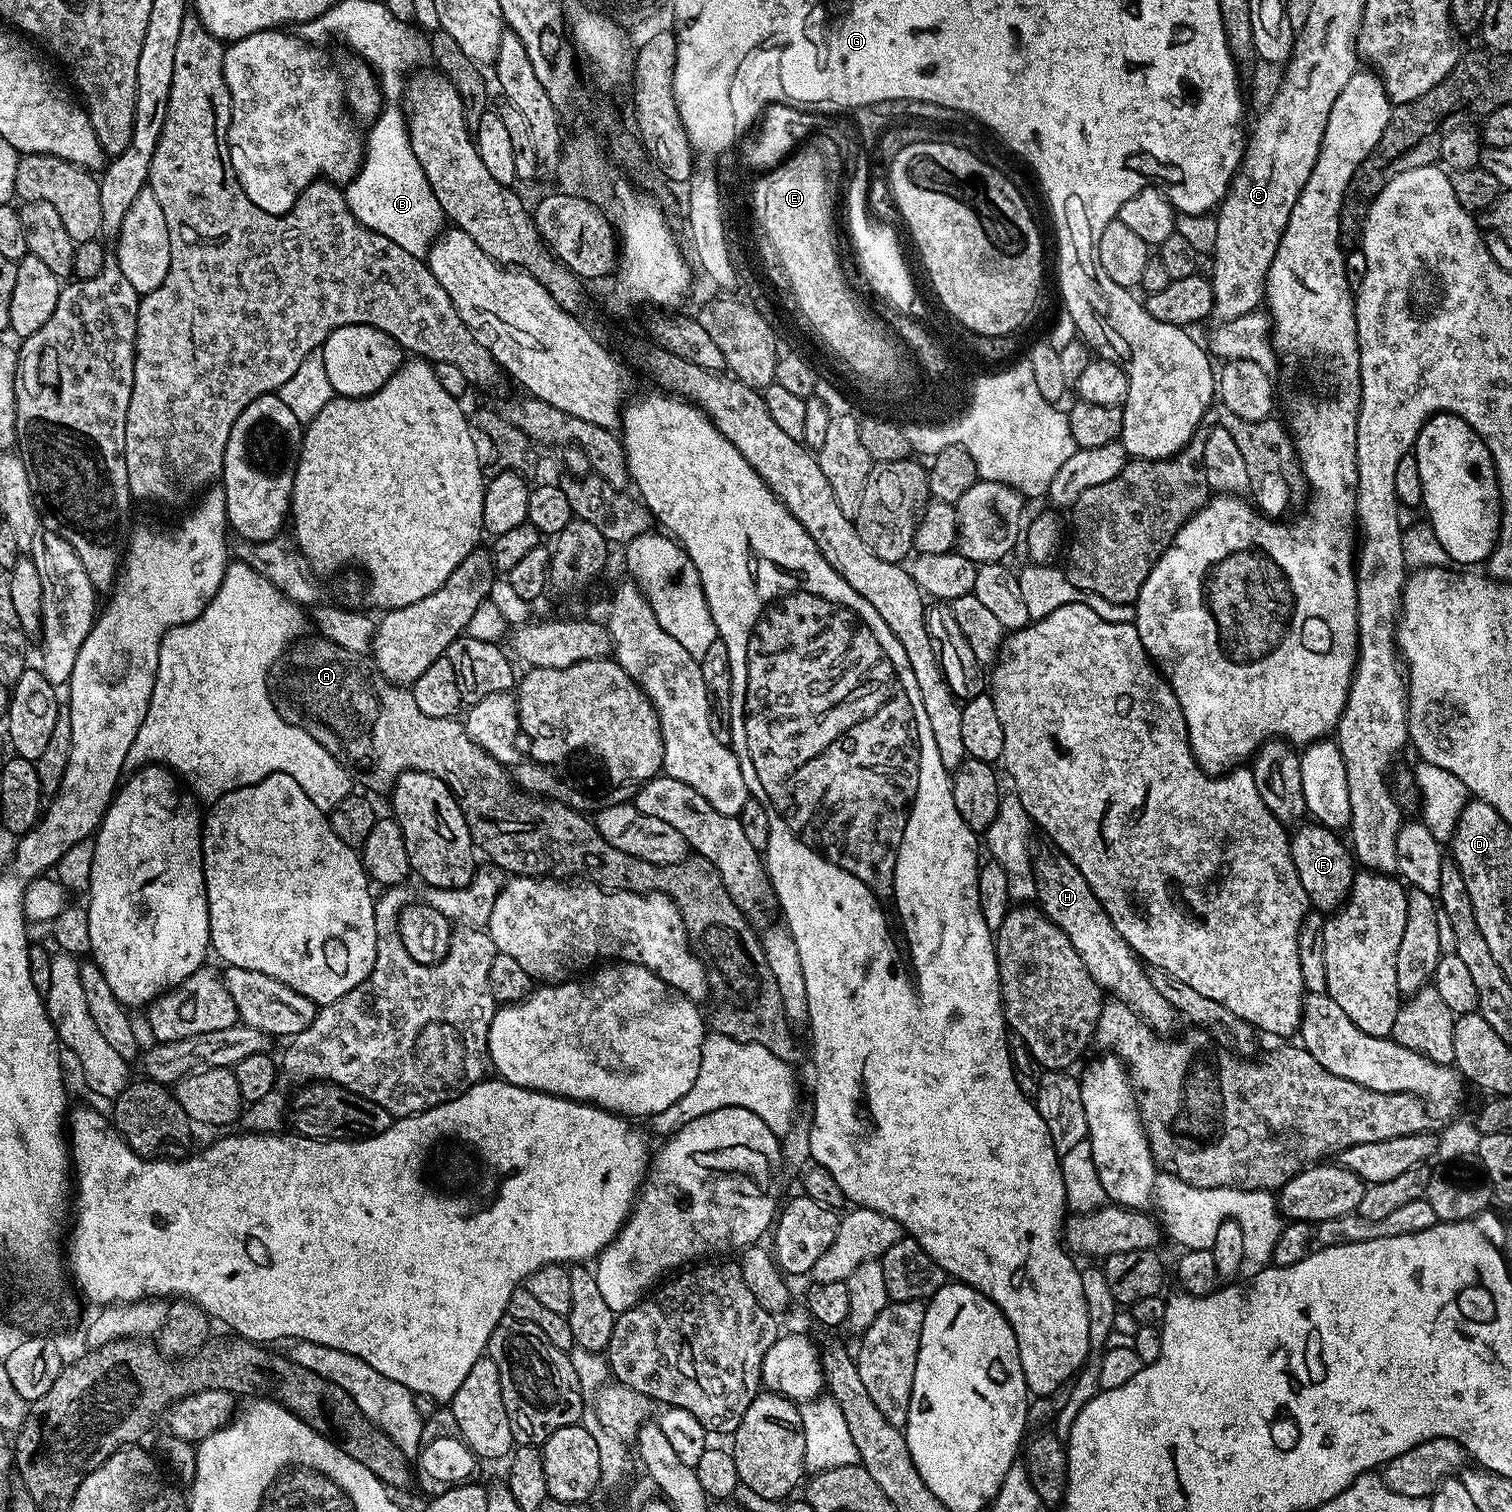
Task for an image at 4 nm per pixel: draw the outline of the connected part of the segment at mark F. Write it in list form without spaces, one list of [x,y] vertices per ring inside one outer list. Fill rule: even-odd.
[[[1317,822],[1301,823],[1290,836],[1292,865],[1296,867],[1309,905],[1325,914],[1335,912],[1348,899],[1348,891],[1352,889],[1352,880],[1358,871],[1349,845],[1336,836],[1339,835],[1333,829]]]

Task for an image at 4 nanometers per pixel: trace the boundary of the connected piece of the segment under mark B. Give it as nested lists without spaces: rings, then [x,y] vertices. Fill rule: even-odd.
[[[385,99],[371,124],[372,129],[366,132],[363,170],[343,189],[348,209],[362,226],[390,238],[390,242],[398,242],[398,246],[410,254],[427,257],[429,248],[445,227],[446,217],[412,149],[401,101],[399,104],[396,100]]]

